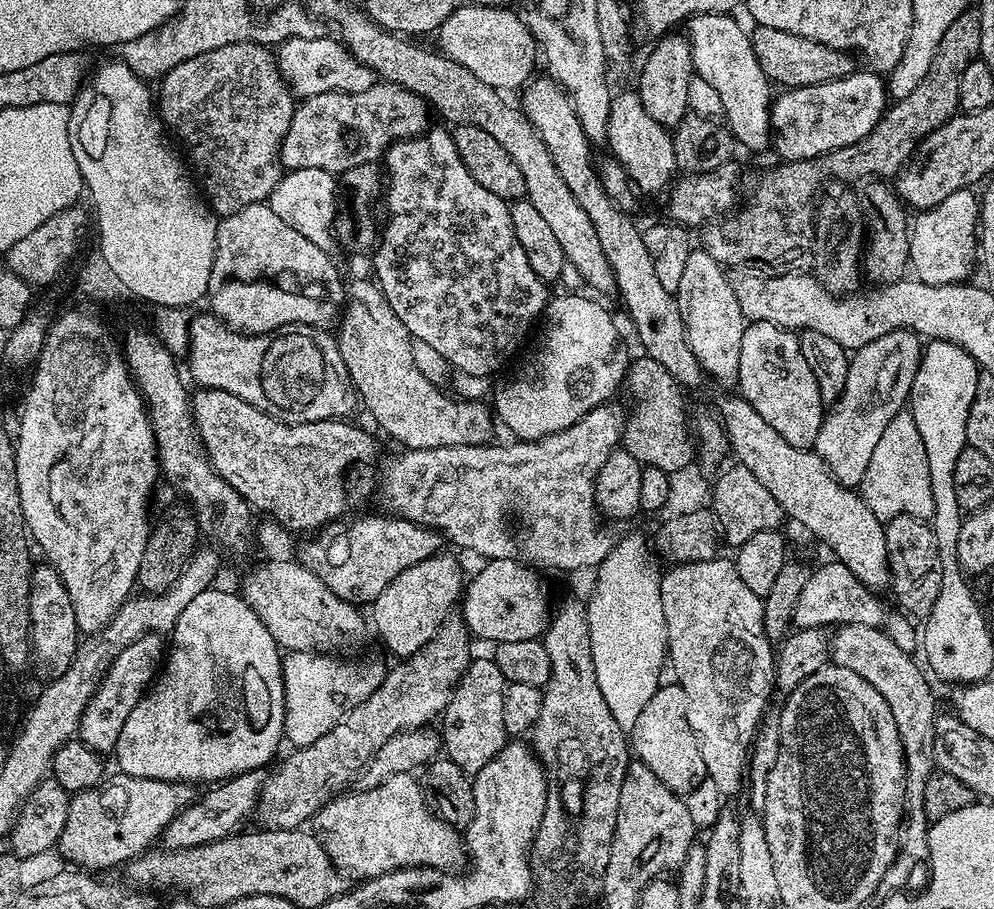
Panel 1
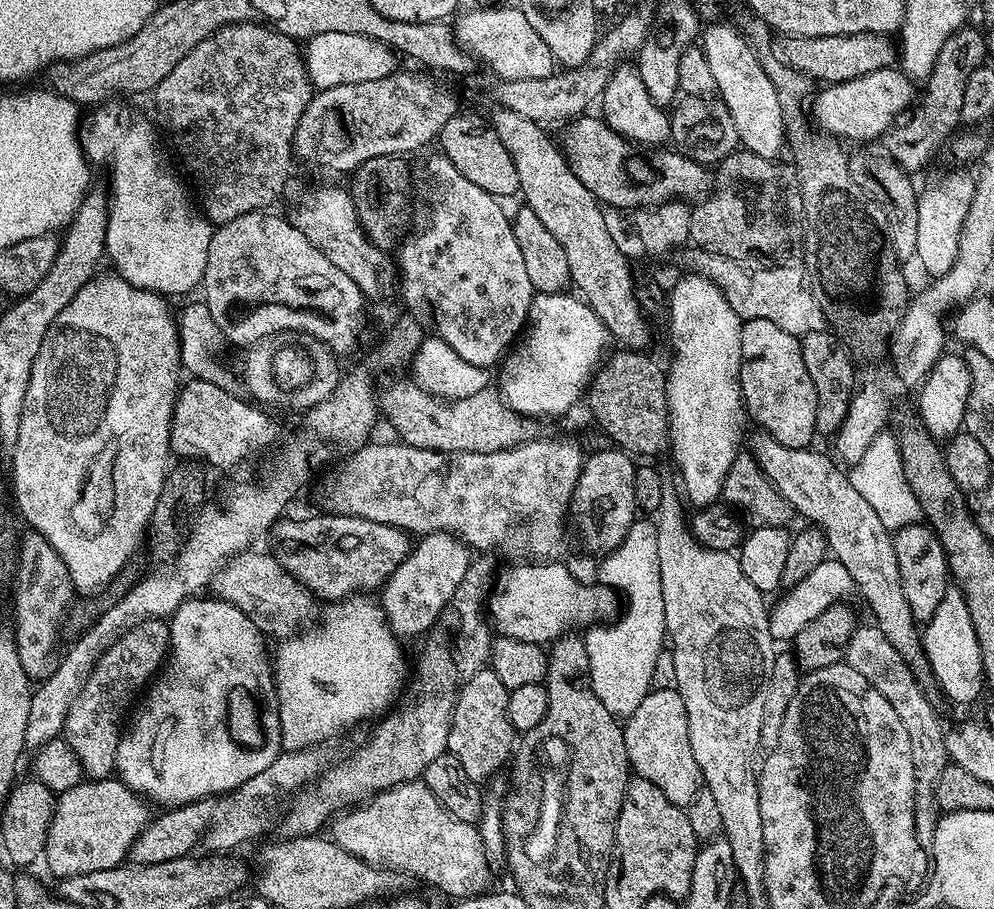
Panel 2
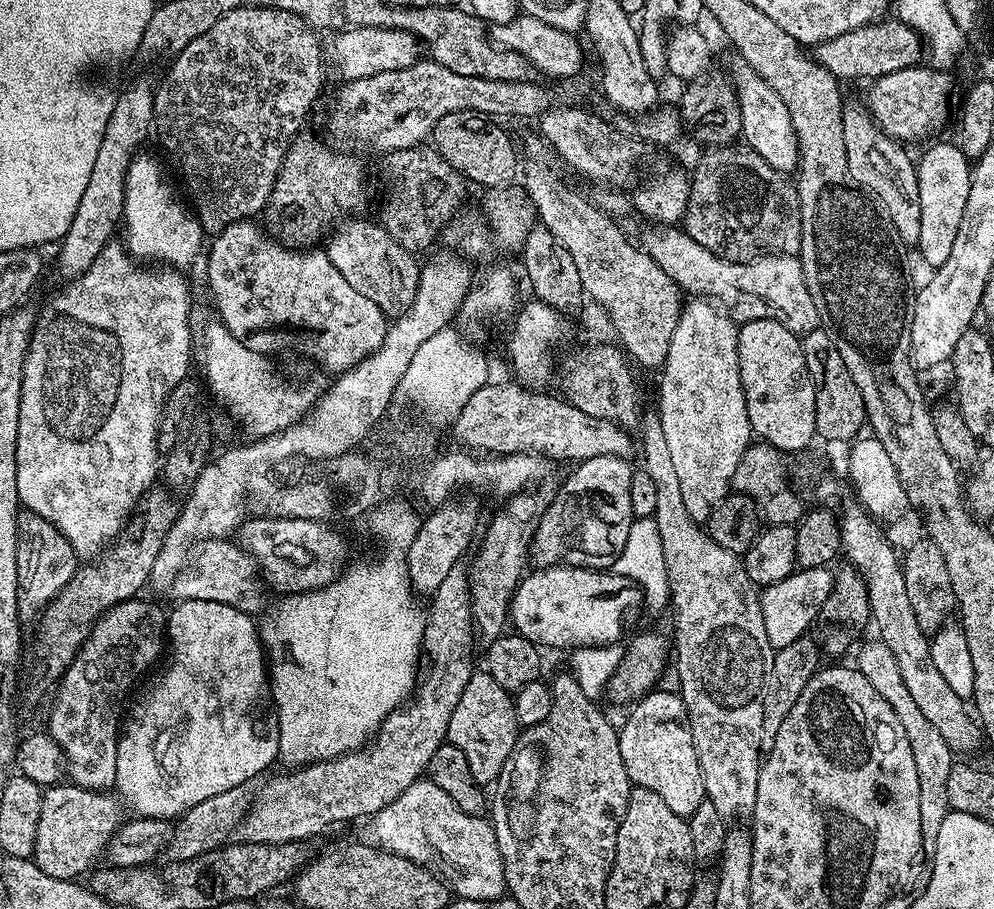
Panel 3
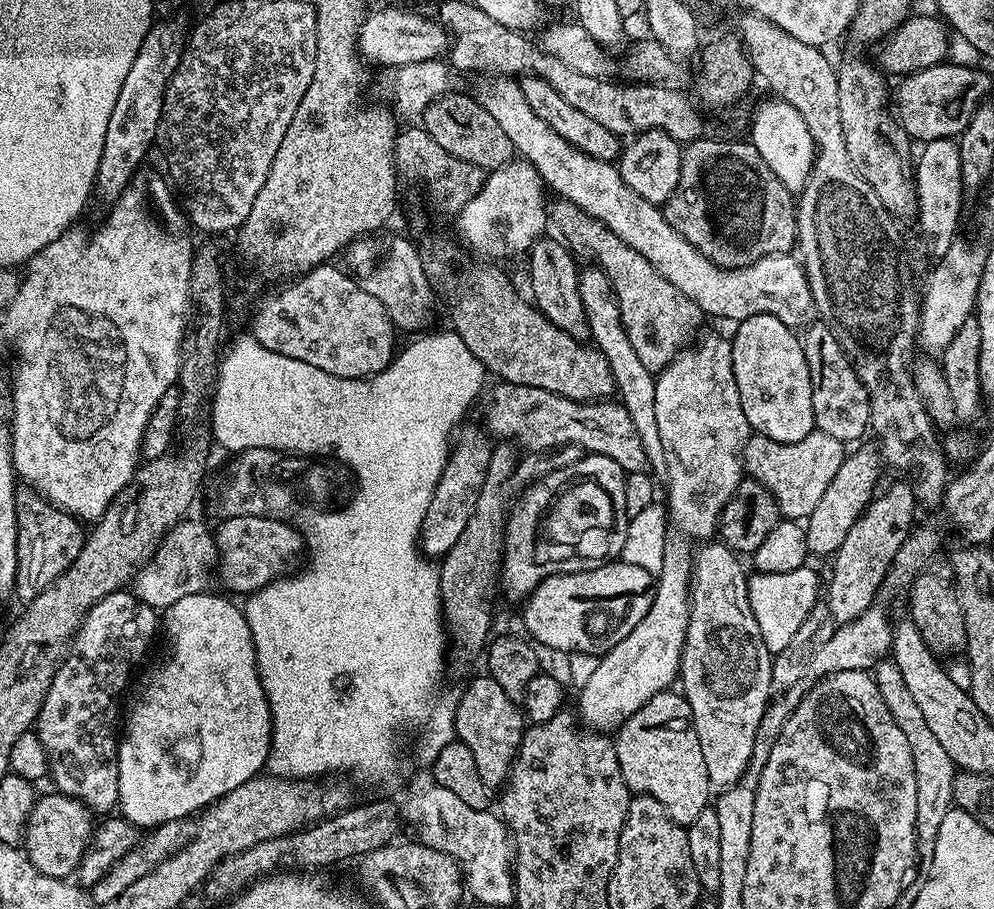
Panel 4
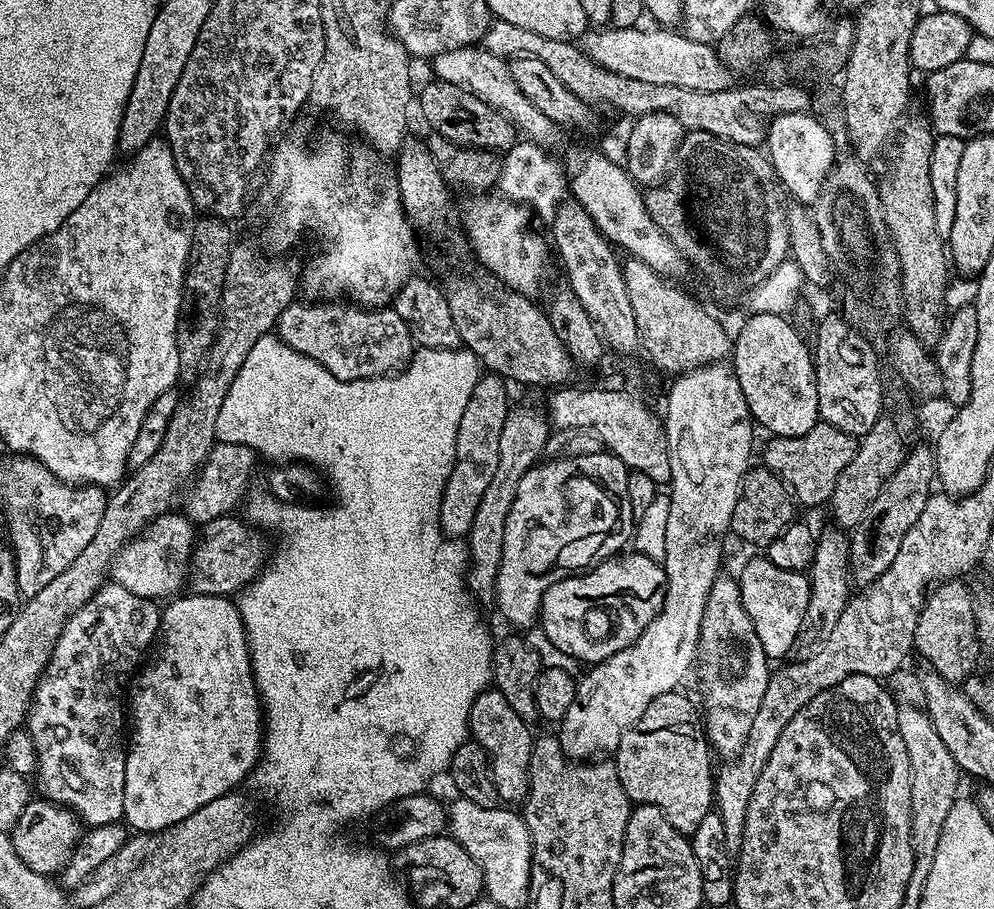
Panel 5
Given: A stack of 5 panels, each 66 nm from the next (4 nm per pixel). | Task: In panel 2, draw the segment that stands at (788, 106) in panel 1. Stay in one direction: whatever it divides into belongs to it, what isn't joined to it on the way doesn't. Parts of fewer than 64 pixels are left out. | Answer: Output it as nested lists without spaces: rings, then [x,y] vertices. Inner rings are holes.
[[[899,67],[879,68],[862,78],[821,87],[811,101],[810,116],[819,131],[841,141],[879,141],[913,107],[912,88],[913,81]]]

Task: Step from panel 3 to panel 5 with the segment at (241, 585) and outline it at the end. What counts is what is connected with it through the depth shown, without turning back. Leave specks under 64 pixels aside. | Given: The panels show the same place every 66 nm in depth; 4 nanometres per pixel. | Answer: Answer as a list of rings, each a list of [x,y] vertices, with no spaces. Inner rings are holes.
[[[169,510],[162,513],[157,520],[149,520],[148,525],[138,535],[133,536],[124,545],[124,549],[121,552],[116,553],[110,569],[111,583],[121,584],[126,590],[130,590],[130,594],[138,594],[142,598],[153,602],[160,602],[165,598],[175,597],[183,589],[180,587],[183,584],[185,587],[186,581],[189,579],[192,549],[197,539],[197,529],[187,516],[176,510]]]

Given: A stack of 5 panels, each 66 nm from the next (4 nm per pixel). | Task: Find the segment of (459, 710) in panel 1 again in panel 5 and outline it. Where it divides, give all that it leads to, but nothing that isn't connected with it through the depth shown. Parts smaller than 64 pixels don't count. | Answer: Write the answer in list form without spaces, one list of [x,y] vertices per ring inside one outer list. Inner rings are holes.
[[[495,686],[474,698],[474,706],[468,715],[468,731],[478,738],[478,743],[488,752],[492,761],[492,777],[501,801],[523,801],[528,794],[528,771],[532,757],[534,732],[531,732],[529,721],[518,718],[518,713]]]

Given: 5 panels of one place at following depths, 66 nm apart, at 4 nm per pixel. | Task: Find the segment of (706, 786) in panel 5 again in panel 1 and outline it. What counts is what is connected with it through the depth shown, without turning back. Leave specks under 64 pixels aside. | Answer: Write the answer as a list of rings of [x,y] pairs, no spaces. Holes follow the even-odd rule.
[[[667,684],[656,689],[654,698],[650,698],[642,714],[638,714],[638,722],[634,722],[630,730],[630,748],[635,759],[650,766],[650,770],[654,770],[654,774],[658,774],[658,778],[670,786],[670,790],[683,794],[705,780],[708,771],[706,762],[702,762],[694,730],[690,730],[690,722],[686,718],[686,694],[679,684]]]

